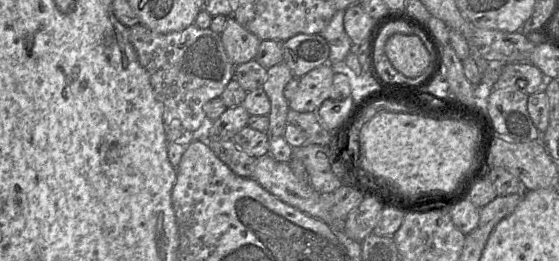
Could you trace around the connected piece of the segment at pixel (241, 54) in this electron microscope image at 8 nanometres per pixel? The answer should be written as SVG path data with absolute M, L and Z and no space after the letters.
M233 16L228 17L220 35L227 56L234 65L246 63L255 58L261 40L240 25Z

